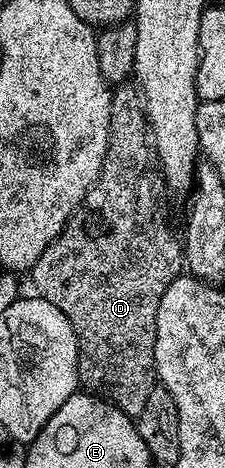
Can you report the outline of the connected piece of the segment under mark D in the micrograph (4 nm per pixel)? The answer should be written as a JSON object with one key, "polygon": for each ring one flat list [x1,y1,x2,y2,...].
{"polygon":[[119,85,114,88,111,96,111,116,109,117,109,141,105,149,105,161,99,174,99,179,89,189,83,199,83,204,71,216,62,233,49,244,45,253,32,265,29,272,31,283,35,286,34,294,38,298,49,301,49,305,57,305,61,313,73,325,73,333,77,337,79,346,79,382,90,394,106,399,115,407,120,407,126,415,138,417,141,409,145,409,145,400,157,385,155,373,155,342,157,341,157,309,161,309,161,297,165,297,165,289,169,289,172,281,179,278,185,267,183,258,183,244,180,236,175,236,167,228,167,219,159,212,159,203,155,200,155,179,157,183,157,163,153,158,153,148,147,130,147,115,143,112,141,96,134,86]]}

